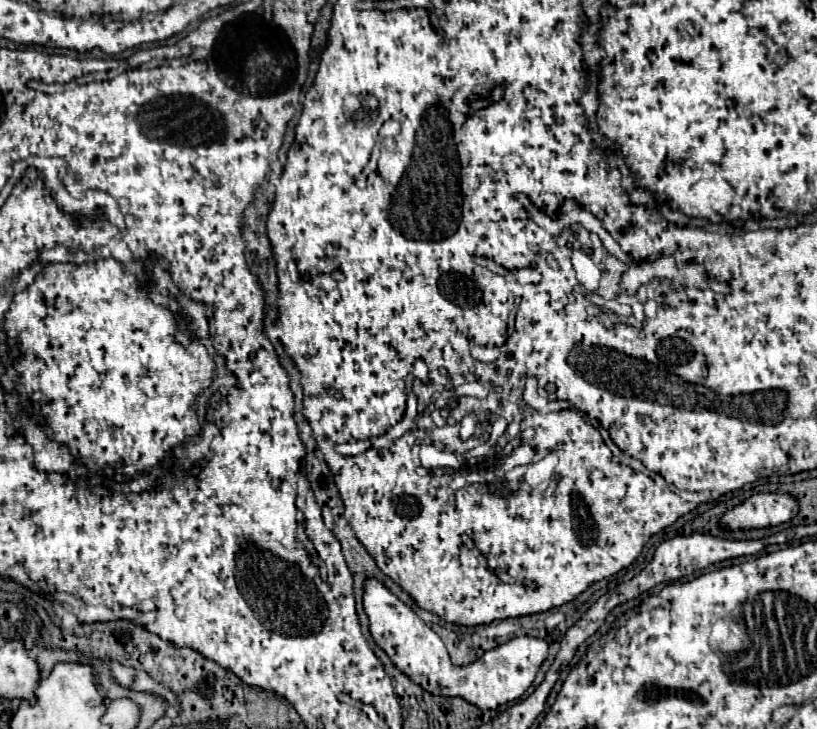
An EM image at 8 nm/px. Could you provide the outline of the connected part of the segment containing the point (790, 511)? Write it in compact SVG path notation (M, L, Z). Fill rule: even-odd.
M754 494L744 504L728 510L722 516L722 526L738 528L766 528L788 522L794 516L796 500L788 494Z

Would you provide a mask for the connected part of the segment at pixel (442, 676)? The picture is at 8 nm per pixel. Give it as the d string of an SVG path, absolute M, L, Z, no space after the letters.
M366 578L362 600L374 642L390 656L402 674L406 674L428 694L460 696L482 710L496 710L498 706L518 700L534 682L536 672L540 670L540 664L548 652L546 640L518 636L494 650L484 652L484 656L480 656L474 664L460 668L452 664L448 650L438 634L432 632L414 614L414 610L406 606L396 594L392 594L378 578Z

